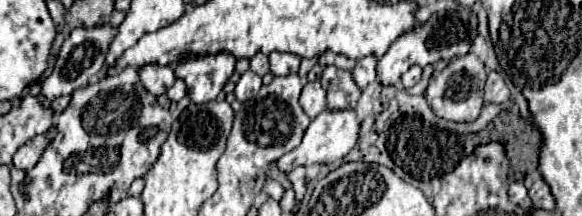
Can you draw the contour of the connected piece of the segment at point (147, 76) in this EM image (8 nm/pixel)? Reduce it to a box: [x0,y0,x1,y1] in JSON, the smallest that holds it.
[139,63,175,95]

